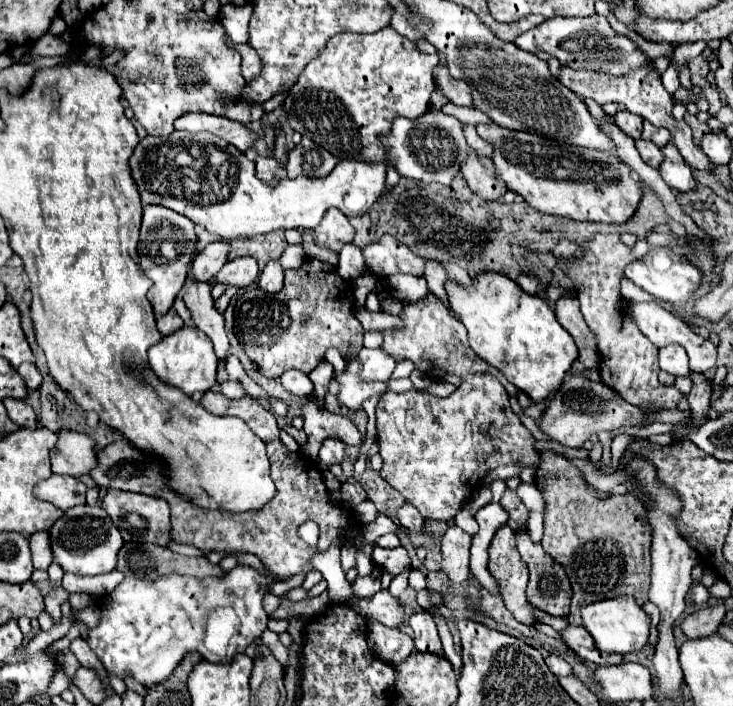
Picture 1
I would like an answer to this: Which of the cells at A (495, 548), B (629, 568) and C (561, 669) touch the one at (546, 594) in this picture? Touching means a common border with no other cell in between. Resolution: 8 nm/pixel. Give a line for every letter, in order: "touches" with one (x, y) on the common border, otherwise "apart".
A: touches (527, 569)
B: touches (565, 573)
C: apart

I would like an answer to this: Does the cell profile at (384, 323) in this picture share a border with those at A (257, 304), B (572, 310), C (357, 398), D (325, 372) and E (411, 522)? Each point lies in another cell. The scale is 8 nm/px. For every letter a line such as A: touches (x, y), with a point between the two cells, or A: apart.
A: touches (358, 319)
B: apart
C: apart
D: apart
E: apart

